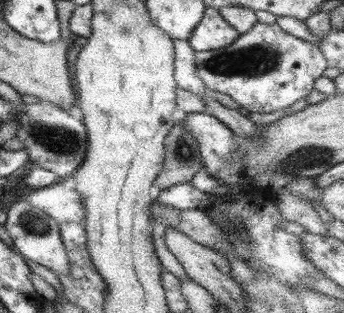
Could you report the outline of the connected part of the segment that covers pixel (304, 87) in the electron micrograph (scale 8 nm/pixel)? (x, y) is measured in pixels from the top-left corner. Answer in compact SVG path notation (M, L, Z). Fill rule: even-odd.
M256 22L253 28L238 35L232 44L224 48L194 52L193 65L195 65L197 77L203 81L205 90L209 93L215 91L227 95L249 113L267 114L267 112L281 110L290 106L293 102L305 98L311 92L315 78L321 76L321 72L326 67L326 61L317 45L299 40L283 32L283 29L275 23L267 25Z

